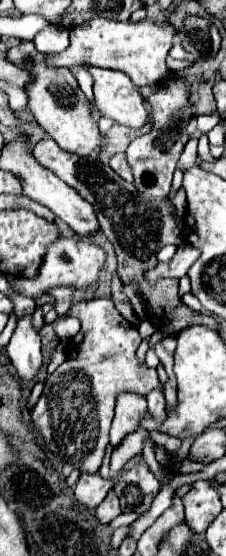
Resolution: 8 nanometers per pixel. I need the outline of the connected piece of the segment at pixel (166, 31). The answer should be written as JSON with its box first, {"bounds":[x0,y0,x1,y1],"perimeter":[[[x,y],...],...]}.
{"bounds":[49,17,177,87],"perimeter":[[[93,17],[91,21],[83,23],[81,27],[73,27],[71,29],[71,45],[67,47],[67,51],[59,53],[59,55],[51,55],[49,57],[49,65],[55,67],[77,67],[77,65],[93,65],[93,67],[105,67],[105,69],[117,69],[129,75],[131,83],[137,87],[147,87],[147,85],[161,85],[163,79],[169,77],[169,69],[167,69],[167,55],[169,49],[173,47],[173,37],[175,37],[177,29],[169,23],[169,21],[117,21],[117,19],[105,19],[105,17]]]}

